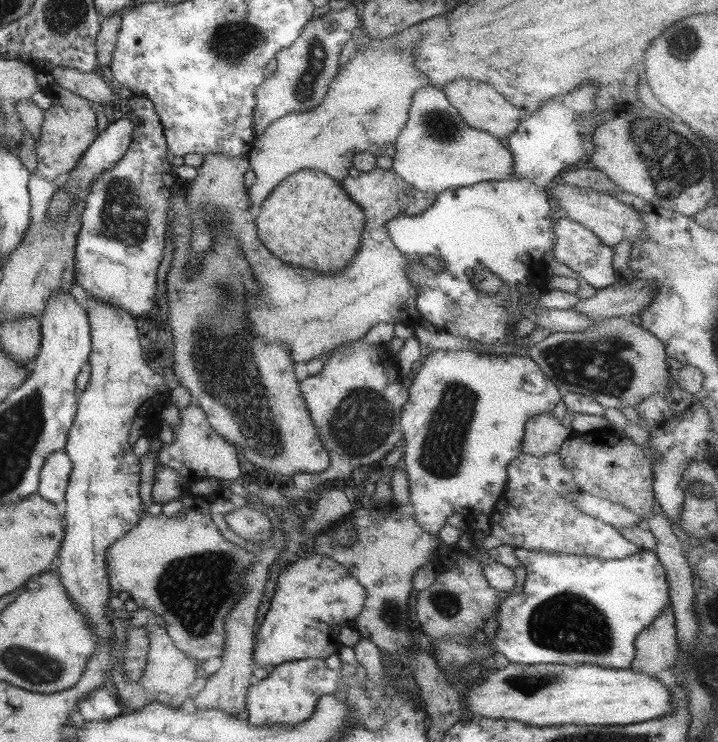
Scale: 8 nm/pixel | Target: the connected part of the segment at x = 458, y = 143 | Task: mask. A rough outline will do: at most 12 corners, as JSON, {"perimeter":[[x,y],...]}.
{"perimeter":[[420,88],[392,170],[432,192],[514,178],[503,141]]}

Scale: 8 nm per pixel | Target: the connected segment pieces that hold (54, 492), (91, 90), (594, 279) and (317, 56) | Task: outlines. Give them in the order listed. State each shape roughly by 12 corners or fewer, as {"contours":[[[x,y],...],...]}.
{"contours":[[[63,449],[48,454],[36,493],[64,515],[72,464]],[[56,66],[55,84],[94,105],[112,104],[110,82],[92,72]],[[553,224],[553,259],[594,289],[617,280],[614,251],[583,226]],[[355,7],[319,11],[254,88],[254,139],[321,104]]]}

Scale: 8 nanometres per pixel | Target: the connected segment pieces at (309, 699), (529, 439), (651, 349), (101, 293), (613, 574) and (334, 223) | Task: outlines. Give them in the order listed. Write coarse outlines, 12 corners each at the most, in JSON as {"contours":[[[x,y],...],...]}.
{"contours":[[[323,658],[274,665],[249,685],[247,724],[305,722],[341,680]],[[552,413],[524,422],[525,454],[557,454],[573,430]],[[628,318],[525,352],[605,408],[668,391],[663,343]],[[153,103],[80,212],[73,282],[132,318],[155,305],[176,178]],[[514,548],[491,643],[523,665],[625,670],[668,606],[653,550]],[[320,170],[284,178],[254,216],[275,258],[341,272],[363,211]]]}

